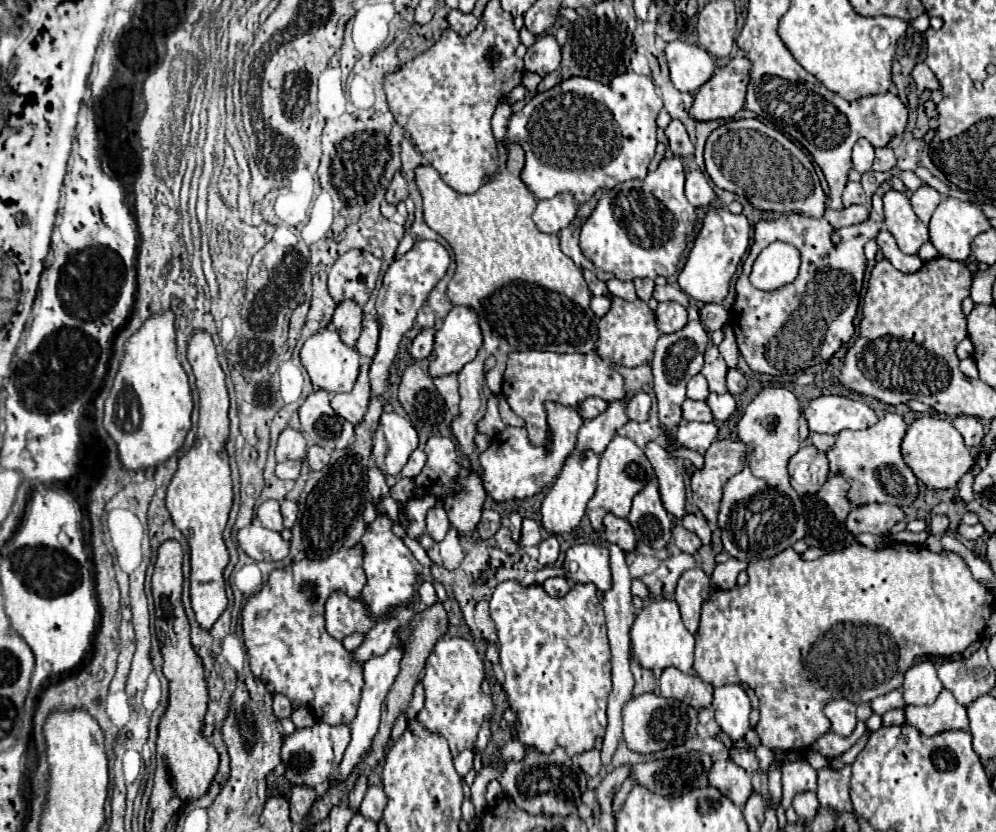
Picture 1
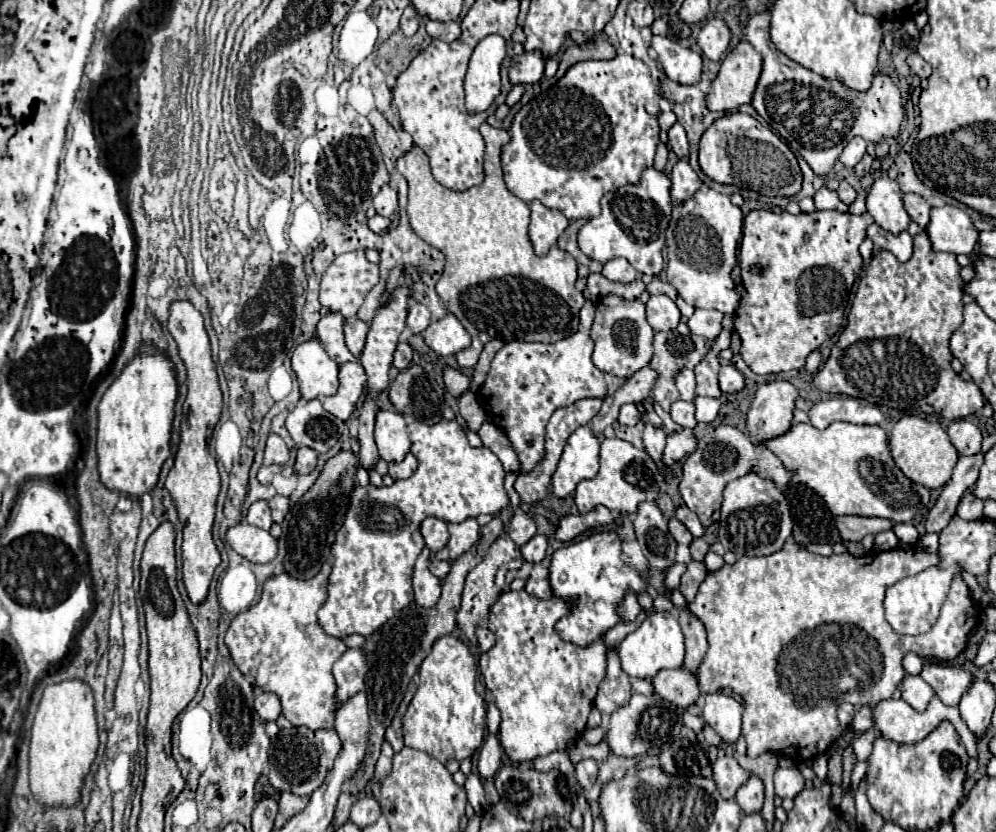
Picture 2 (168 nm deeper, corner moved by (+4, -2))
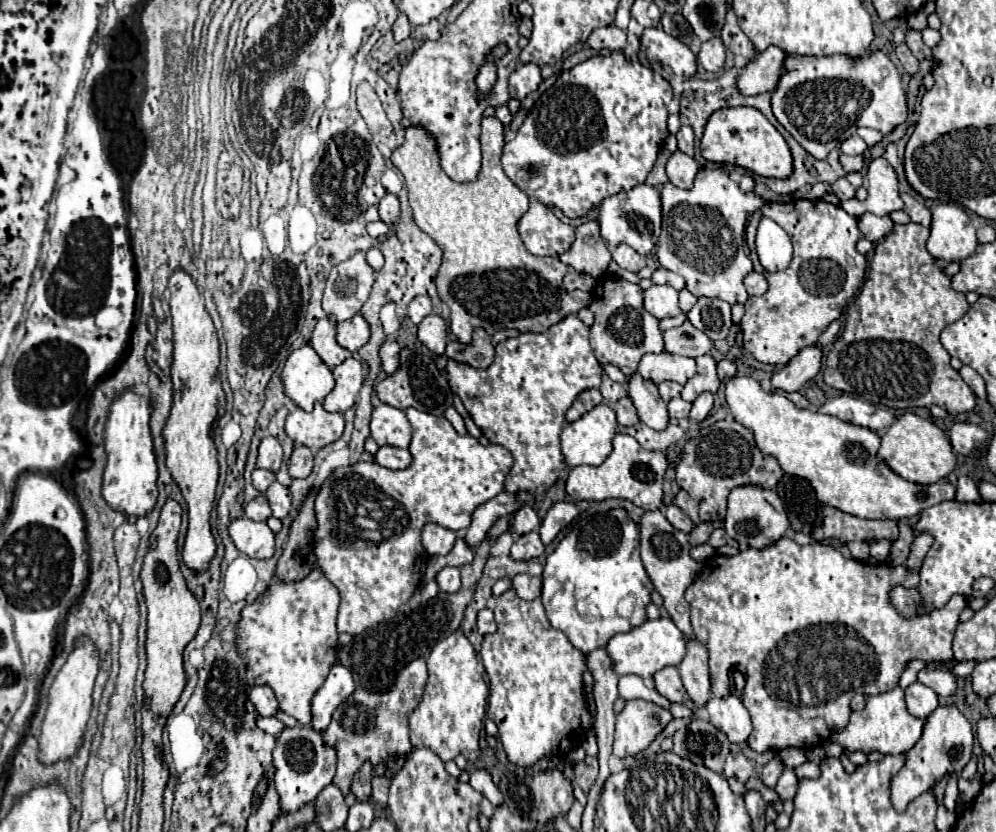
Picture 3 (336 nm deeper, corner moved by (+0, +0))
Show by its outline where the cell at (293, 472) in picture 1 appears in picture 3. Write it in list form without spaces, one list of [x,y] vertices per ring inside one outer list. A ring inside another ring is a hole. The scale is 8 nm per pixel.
[[[254,469],[254,473],[252,473],[252,485],[254,485],[254,489],[258,489],[262,493],[270,487],[270,483],[274,479],[276,479],[276,475],[268,469]]]

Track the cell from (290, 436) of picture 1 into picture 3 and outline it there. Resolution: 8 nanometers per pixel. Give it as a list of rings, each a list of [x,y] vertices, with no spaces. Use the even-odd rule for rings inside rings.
[[[264,437],[260,447],[258,447],[258,457],[256,457],[256,467],[278,471],[284,461],[284,453],[280,443],[274,437]]]

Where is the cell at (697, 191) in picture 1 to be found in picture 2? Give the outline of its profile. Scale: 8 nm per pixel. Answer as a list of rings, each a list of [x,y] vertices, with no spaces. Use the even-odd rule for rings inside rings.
[[[682,159],[674,165],[670,179],[672,179],[672,199],[674,201],[688,201],[702,187],[702,181],[698,179],[690,163]]]

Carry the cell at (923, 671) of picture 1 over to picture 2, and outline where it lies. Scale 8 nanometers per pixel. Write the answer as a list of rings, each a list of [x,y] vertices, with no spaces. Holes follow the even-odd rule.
[[[906,675],[902,679],[900,689],[902,689],[902,699],[916,711],[924,711],[930,699],[934,697],[932,687],[920,675]]]

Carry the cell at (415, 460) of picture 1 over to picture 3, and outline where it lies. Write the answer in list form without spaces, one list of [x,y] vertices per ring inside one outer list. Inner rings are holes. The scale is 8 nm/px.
[[[384,445],[374,455],[374,461],[378,465],[382,465],[382,467],[388,467],[388,469],[406,469],[410,465],[410,461],[412,461],[412,455],[410,455],[408,449]]]

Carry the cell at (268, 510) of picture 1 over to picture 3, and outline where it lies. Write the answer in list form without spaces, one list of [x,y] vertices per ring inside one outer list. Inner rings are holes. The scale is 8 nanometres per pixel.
[[[258,495],[256,499],[252,499],[252,501],[244,507],[244,511],[246,511],[246,517],[250,517],[252,521],[266,521],[266,519],[272,515],[270,505],[268,505],[268,501],[266,501],[264,495]]]

